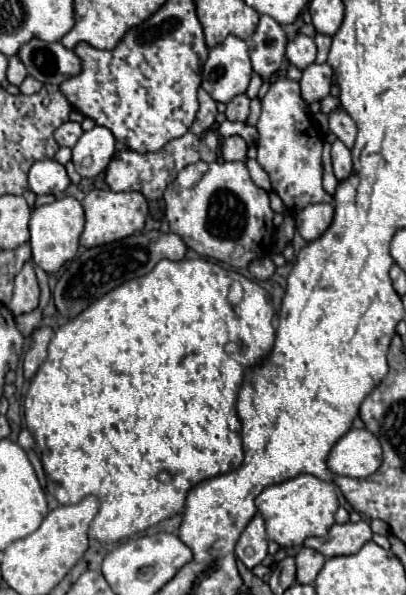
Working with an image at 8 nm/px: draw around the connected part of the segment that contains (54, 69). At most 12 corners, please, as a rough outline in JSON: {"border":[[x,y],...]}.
{"border":[[31,39],[17,57],[41,83],[59,85],[81,71],[61,43]]}

